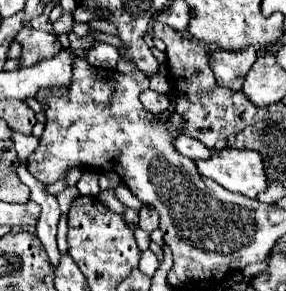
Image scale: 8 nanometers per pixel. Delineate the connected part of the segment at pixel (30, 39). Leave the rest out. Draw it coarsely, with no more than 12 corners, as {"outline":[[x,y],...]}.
{"outline":[[28,26],[18,32],[22,66],[62,50],[54,34]]}

